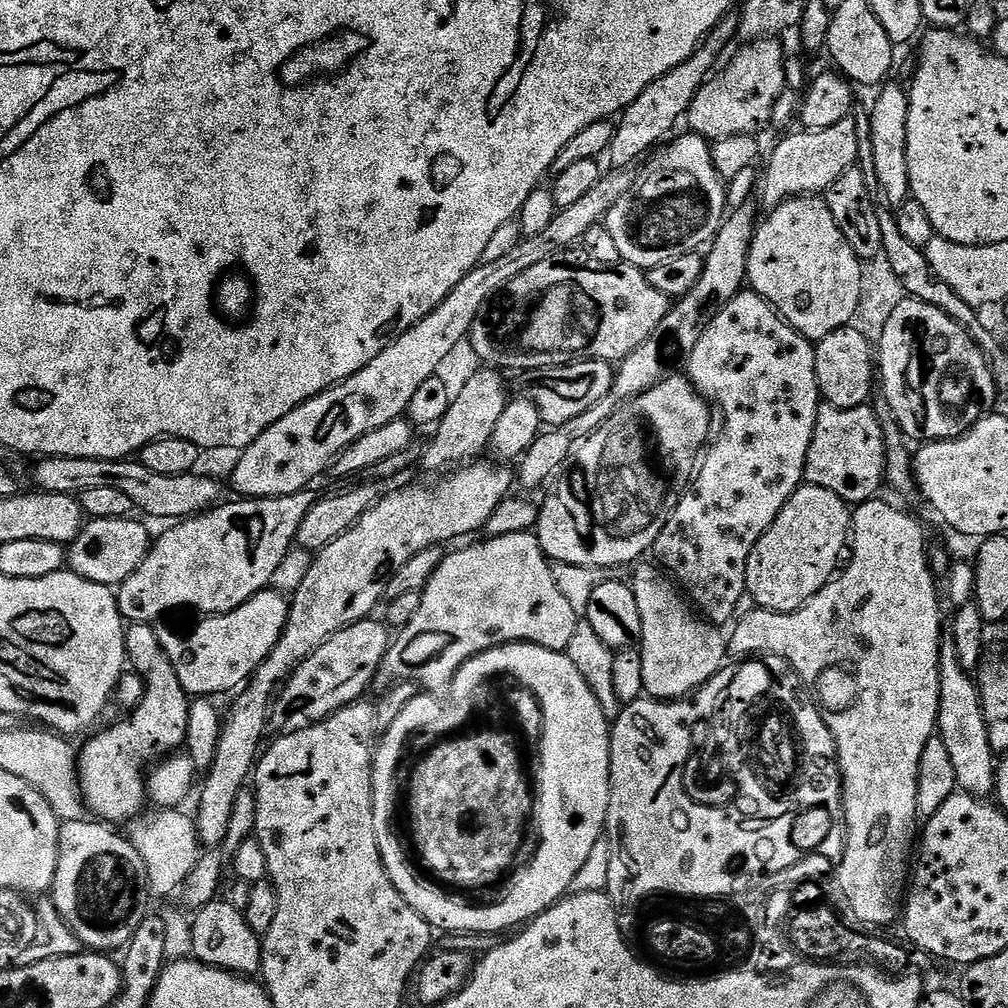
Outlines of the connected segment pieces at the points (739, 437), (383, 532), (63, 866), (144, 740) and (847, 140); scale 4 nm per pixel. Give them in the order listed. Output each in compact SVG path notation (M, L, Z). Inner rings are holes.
M741 290L741 292L739 292L739 294L737 294L718 315L716 315L714 322L710 322L710 326L702 334L702 338L698 338L698 342L693 346L691 352L689 352L686 357L686 365L687 364L688 369L686 369L686 374L695 386L697 392L713 405L720 404L721 410L724 411L724 420L728 425L724 428L724 441L716 445L713 443L711 447L703 453L694 479L689 483L680 501L676 503L675 510L668 518L667 526L661 530L659 538L656 539L654 545L656 557L654 557L654 560L659 567L663 568L664 571L668 573L673 581L678 582L683 595L687 597L687 599L691 601L691 603L695 605L711 623L717 626L724 626L724 623L735 614L736 607L740 604L740 599L745 599L746 566L748 565L748 559L754 550L754 546L763 538L766 532L770 530L770 526L778 518L778 514L784 509L786 502L795 494L796 489L805 483L804 471L806 470L808 455L810 454L810 444L814 438L814 426L818 422L818 410L822 403L820 387L818 386L818 374L816 373L816 350L813 341L807 340L800 332L795 332L795 330L789 326L787 320L785 320L767 300L763 300L761 296L751 290Z
M480 463L457 467L441 475L436 485L412 484L389 496L381 495L355 526L330 542L330 546L323 548L313 559L306 578L302 578L302 586L291 593L284 632L272 653L235 697L236 705L229 716L227 713L226 723L220 729L216 757L211 768L207 769L205 776L208 777L200 792L200 809L194 812L201 845L220 846L227 838L234 804L238 802L240 791L249 783L265 743L268 707L271 704L273 707L278 689L292 675L292 671L306 657L314 654L318 646L338 634L338 630L357 624L359 620L369 619L375 613L372 611L376 603L385 599L386 583L415 555L435 549L455 536L468 536L479 528L481 531L496 507L509 499L512 480L514 484L513 473L511 476L504 468L491 468L488 464Z
M83 818L80 820L66 820L61 823L60 826L60 845L58 846L58 866L56 867L56 873L54 874L54 882L50 889L50 904L54 909L55 915L58 915L68 923L68 928L76 936L77 941L85 949L99 950L105 954L111 953L111 948L123 949L134 938L134 932L138 930L139 923L142 922L146 915L146 909L148 902L150 902L149 885L147 878L146 863L143 862L141 854L132 844L131 839L128 836L119 836L115 832L115 827L109 826L104 822L97 822L95 819Z
M129 623L124 633L124 645L131 667L144 679L144 697L127 713L128 720L105 732L97 731L91 737L93 740L78 752L83 803L91 811L93 808L97 812L95 815L104 822L134 819L143 810L144 800L146 804L146 772L140 767L147 760L157 759L156 748L160 752L171 753L176 750L171 748L179 744L181 747L186 741L190 697L186 690L182 690L182 682L178 682L178 674L174 674L174 666L166 650L162 650L155 627L152 624Z
M852 118L842 122L834 122L834 126L826 126L815 130L799 130L800 132L789 131L784 141L772 152L768 160L768 169L762 172L762 183L758 188L759 203L765 204L765 209L771 210L779 204L785 204L793 196L815 196L827 193L829 188L834 186L837 178L846 169L853 167L859 158L858 131L855 129L855 122Z

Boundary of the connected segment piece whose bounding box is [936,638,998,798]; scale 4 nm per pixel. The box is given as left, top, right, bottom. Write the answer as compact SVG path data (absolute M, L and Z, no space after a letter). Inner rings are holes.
M951 638L940 642L940 713L936 719L938 735L946 742L950 762L954 762L956 783L961 793L988 798L996 790L997 757L988 737L980 689L973 677L958 662L958 650Z

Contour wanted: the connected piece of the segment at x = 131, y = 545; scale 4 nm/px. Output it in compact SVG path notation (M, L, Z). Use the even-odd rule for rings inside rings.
M111 516L101 520L92 518L80 529L67 549L66 560L71 571L85 576L90 582L119 586L134 574L134 570L138 570L138 566L142 566L142 562L148 556L149 547L148 528L144 524L139 524L136 518L126 516Z

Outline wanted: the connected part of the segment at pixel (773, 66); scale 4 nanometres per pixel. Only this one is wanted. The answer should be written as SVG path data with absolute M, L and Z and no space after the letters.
M765 38L745 43L745 48L738 49L724 69L721 67L709 76L696 91L696 96L688 107L686 124L692 127L689 129L709 142L728 140L731 136L741 134L759 133L759 128L771 121L776 100L786 87L786 50L780 42L776 38Z

